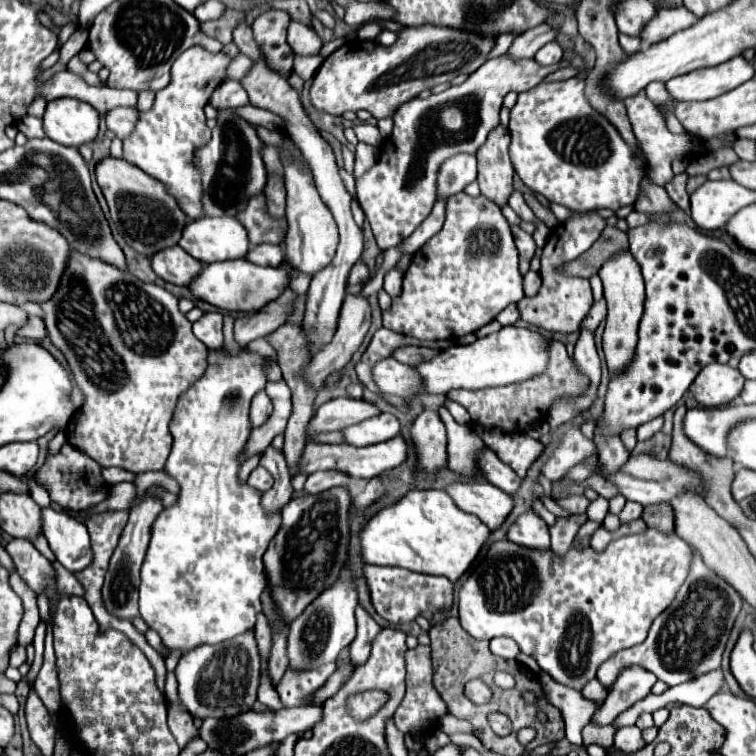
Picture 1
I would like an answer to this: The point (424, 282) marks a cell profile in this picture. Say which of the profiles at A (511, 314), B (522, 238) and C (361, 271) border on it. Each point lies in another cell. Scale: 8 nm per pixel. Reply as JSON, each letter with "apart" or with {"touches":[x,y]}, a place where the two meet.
{"A":{"touches":[504,308]},"B":{"touches":[517,251]},"C":"apart"}

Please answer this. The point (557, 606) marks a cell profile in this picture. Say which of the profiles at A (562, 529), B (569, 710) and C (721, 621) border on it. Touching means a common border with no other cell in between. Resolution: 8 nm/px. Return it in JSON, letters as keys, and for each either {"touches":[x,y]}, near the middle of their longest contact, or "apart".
{"A":{"touches":[560,556]},"B":{"touches":[558,682]},"C":{"touches":[652,622]}}

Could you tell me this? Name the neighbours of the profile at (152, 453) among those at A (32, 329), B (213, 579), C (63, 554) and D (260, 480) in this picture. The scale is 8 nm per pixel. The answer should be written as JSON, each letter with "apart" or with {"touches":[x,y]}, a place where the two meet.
{"A":{"touches":[45,326]},"B":{"touches":[176,407]},"C":"apart","D":"apart"}

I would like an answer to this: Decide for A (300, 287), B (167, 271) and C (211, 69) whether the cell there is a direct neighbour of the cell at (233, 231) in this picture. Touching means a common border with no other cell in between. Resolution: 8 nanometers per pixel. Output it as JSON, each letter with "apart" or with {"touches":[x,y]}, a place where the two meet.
{"A":"apart","B":{"touches":[189,254]},"C":{"touches":[196,218]}}

